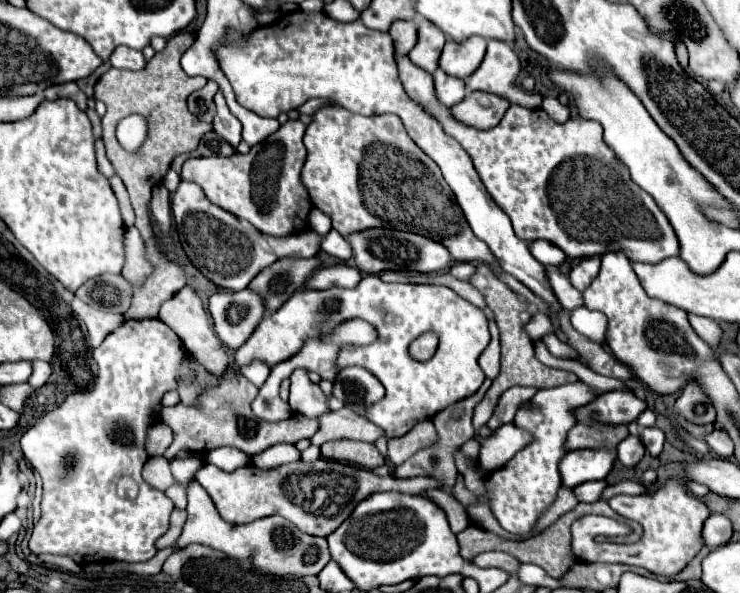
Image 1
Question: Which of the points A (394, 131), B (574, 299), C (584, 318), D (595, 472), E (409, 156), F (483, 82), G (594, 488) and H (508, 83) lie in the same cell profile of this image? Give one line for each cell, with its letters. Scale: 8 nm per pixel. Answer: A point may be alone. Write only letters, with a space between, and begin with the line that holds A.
A E
B
C
D
F H
G

